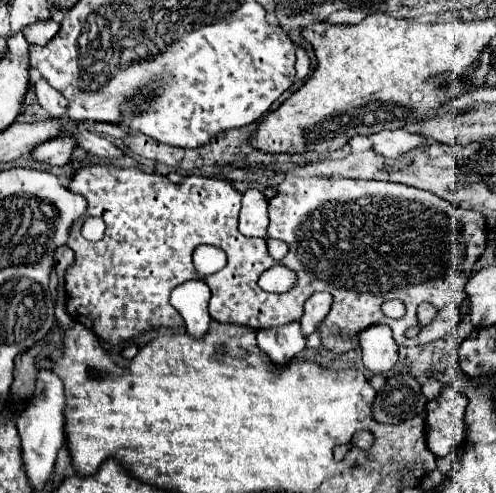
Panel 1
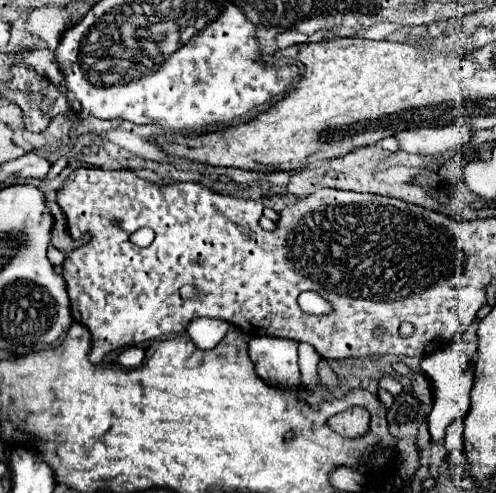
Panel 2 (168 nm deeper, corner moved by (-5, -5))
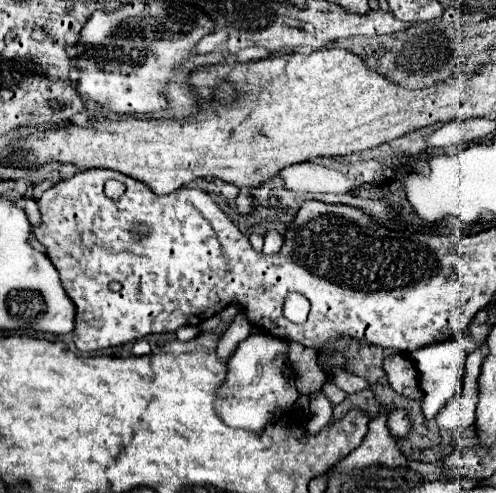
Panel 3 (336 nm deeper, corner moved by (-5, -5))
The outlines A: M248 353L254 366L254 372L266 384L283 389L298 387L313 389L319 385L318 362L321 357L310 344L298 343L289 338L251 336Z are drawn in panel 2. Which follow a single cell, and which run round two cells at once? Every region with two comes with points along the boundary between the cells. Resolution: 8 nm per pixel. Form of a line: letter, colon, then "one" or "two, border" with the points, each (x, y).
A: two, border (299, 343), (296, 349), (301, 386)

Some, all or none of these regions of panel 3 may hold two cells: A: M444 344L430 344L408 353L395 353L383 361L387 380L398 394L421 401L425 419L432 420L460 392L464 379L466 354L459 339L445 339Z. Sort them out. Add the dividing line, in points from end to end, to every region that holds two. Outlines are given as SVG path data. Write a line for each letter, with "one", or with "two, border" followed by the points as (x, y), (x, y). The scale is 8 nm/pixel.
A: two, border (409, 355), (418, 373), (418, 384), (422, 393), (421, 401)

